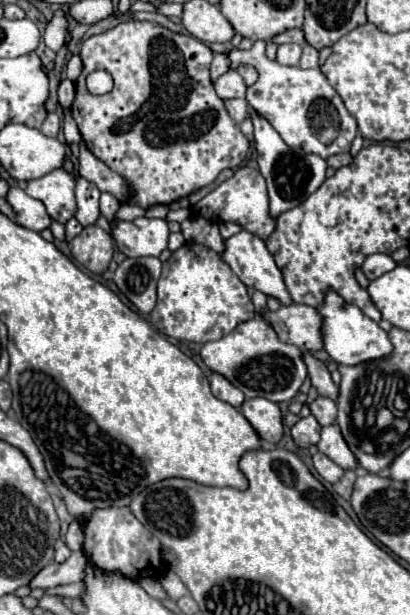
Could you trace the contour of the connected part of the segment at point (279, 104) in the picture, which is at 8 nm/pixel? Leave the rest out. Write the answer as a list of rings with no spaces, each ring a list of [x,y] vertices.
[[[263,40],[255,42],[251,50],[233,48],[229,52],[229,58],[233,68],[239,64],[251,64],[257,68],[258,81],[248,87],[246,92],[249,109],[265,118],[281,134],[287,146],[305,150],[307,154],[317,154],[321,158],[349,152],[351,142],[357,134],[357,120],[347,112],[343,100],[319,68],[303,70],[293,66],[281,66],[279,62],[265,56]]]

